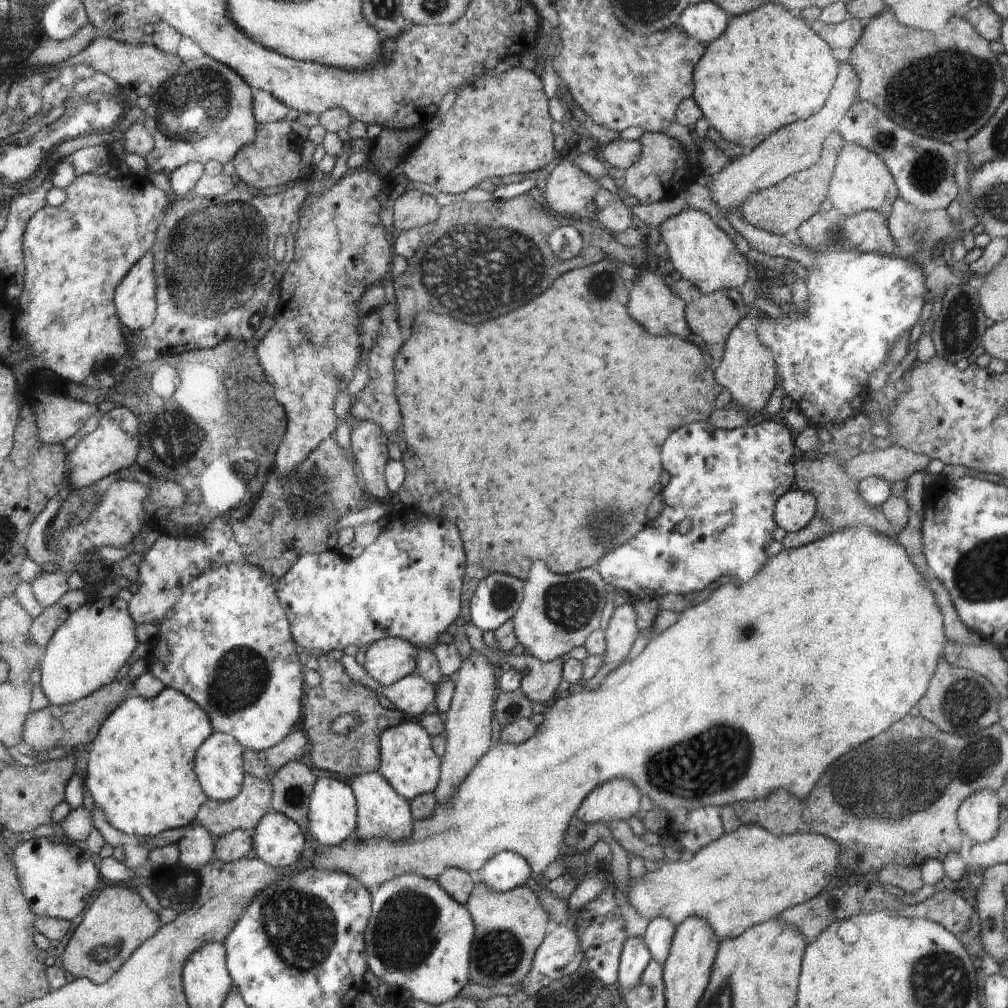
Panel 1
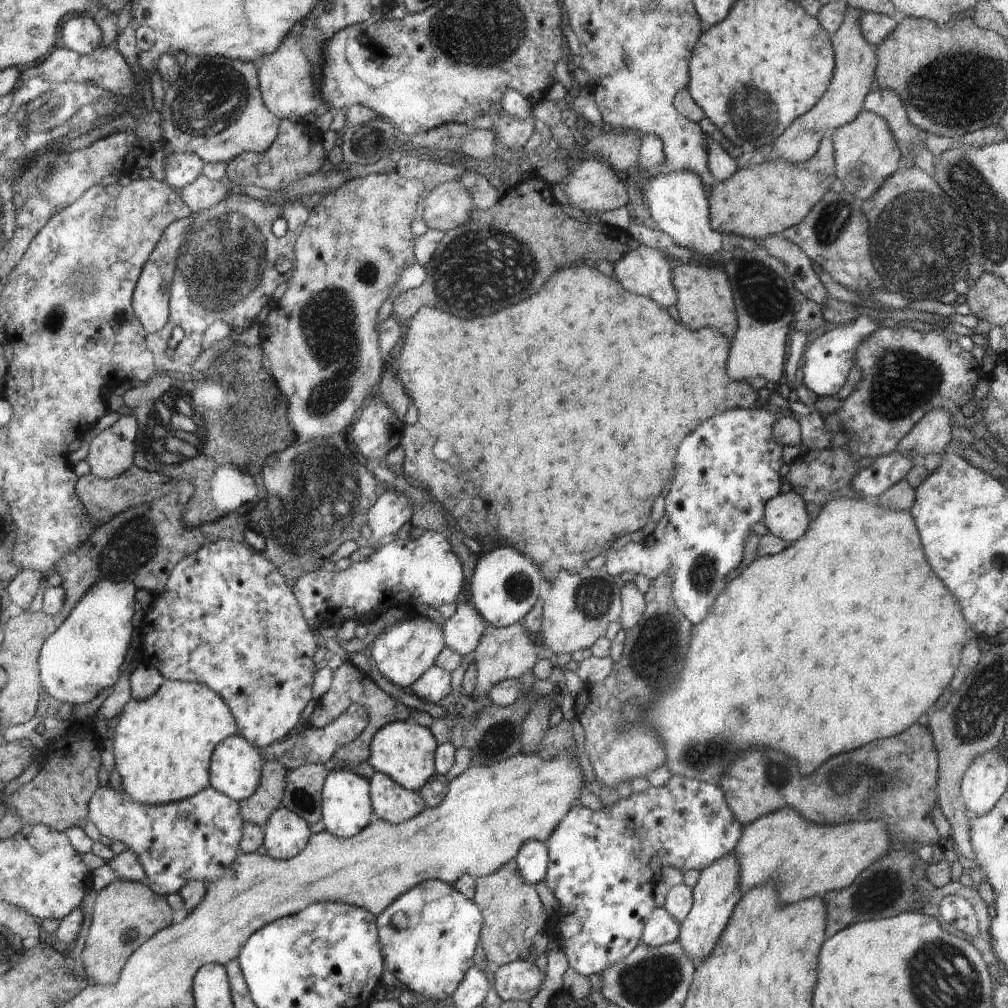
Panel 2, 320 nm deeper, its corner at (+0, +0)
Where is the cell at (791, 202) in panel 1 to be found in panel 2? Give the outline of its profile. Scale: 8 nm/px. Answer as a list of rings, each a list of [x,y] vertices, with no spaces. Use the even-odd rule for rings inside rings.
[[[824,137],[812,158],[791,163],[782,157],[738,169],[730,178],[716,182],[709,190],[711,226],[721,235],[736,235],[762,241],[780,236],[800,221],[830,190],[836,180],[833,140]]]

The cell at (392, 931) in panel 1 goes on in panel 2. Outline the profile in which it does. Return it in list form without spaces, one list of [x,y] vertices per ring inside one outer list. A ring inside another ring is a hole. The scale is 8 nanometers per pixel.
[[[427,880],[408,890],[377,917],[378,942],[383,947],[384,962],[402,985],[424,999],[442,1000],[453,997],[466,971],[472,966],[472,956],[478,946],[483,922],[478,905],[460,894],[451,883]]]

